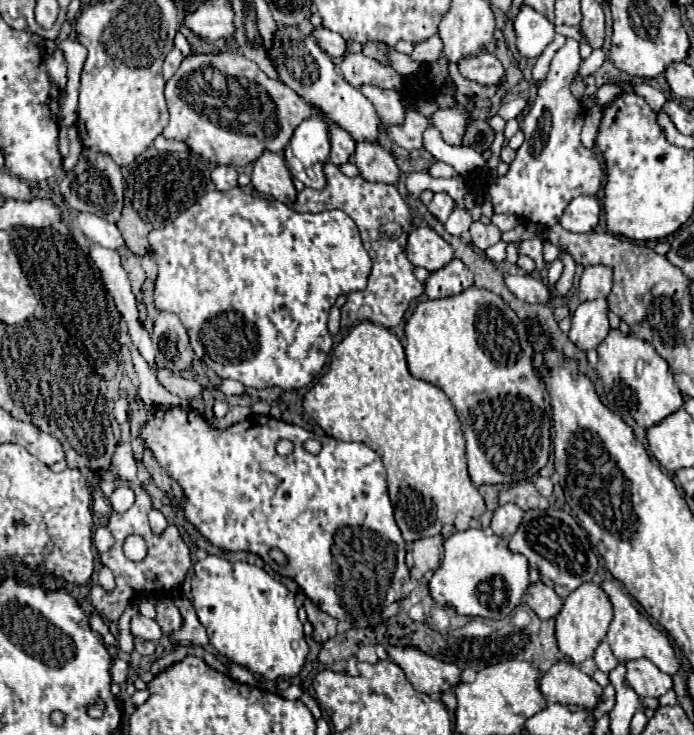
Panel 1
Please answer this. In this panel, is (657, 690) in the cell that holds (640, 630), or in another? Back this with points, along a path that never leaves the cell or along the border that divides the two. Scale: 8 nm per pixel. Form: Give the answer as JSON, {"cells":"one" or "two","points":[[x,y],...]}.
{"cells":"two","points":[[624,663],[636,658],[648,658],[662,672],[671,675]]}

